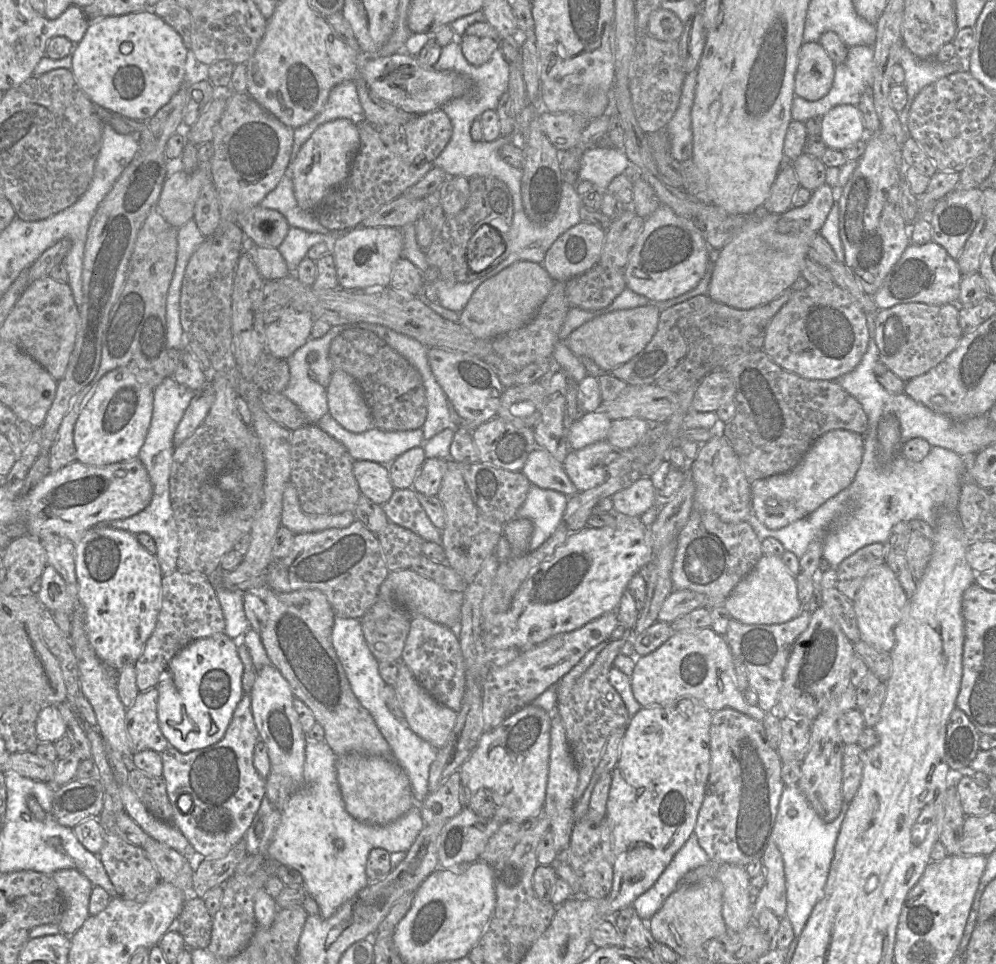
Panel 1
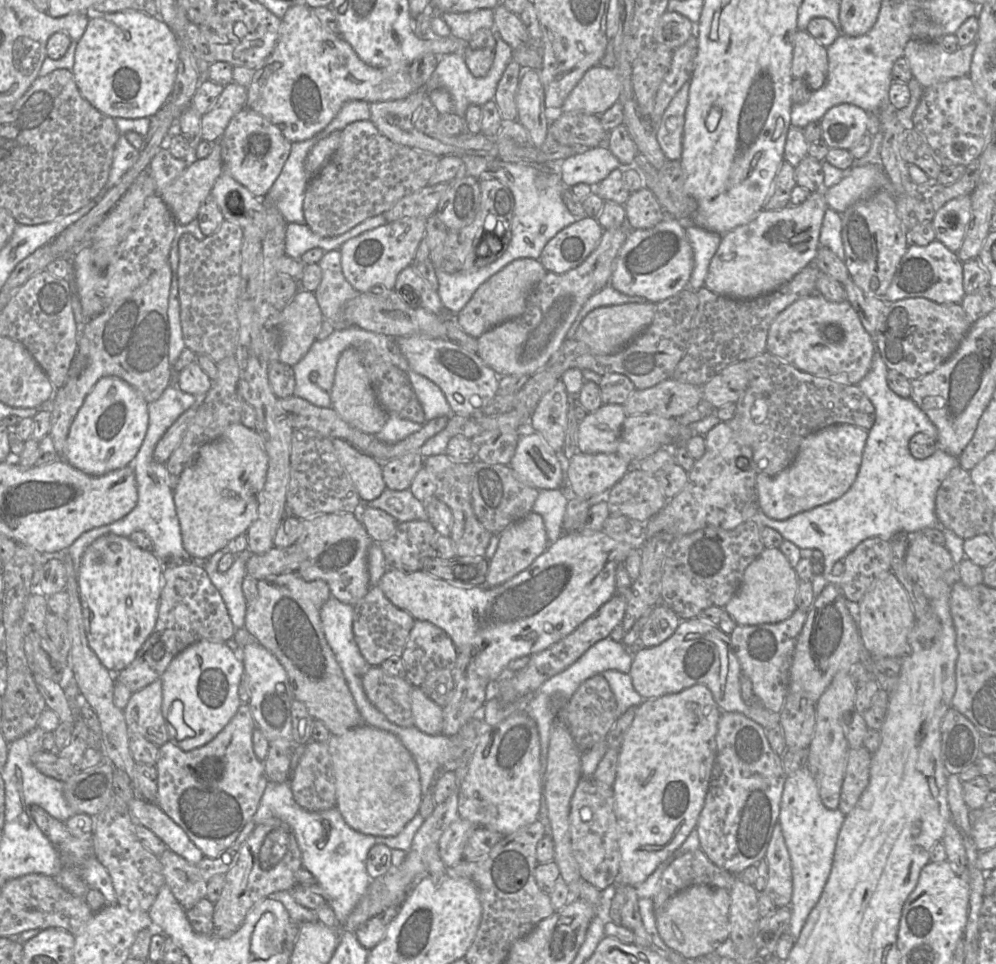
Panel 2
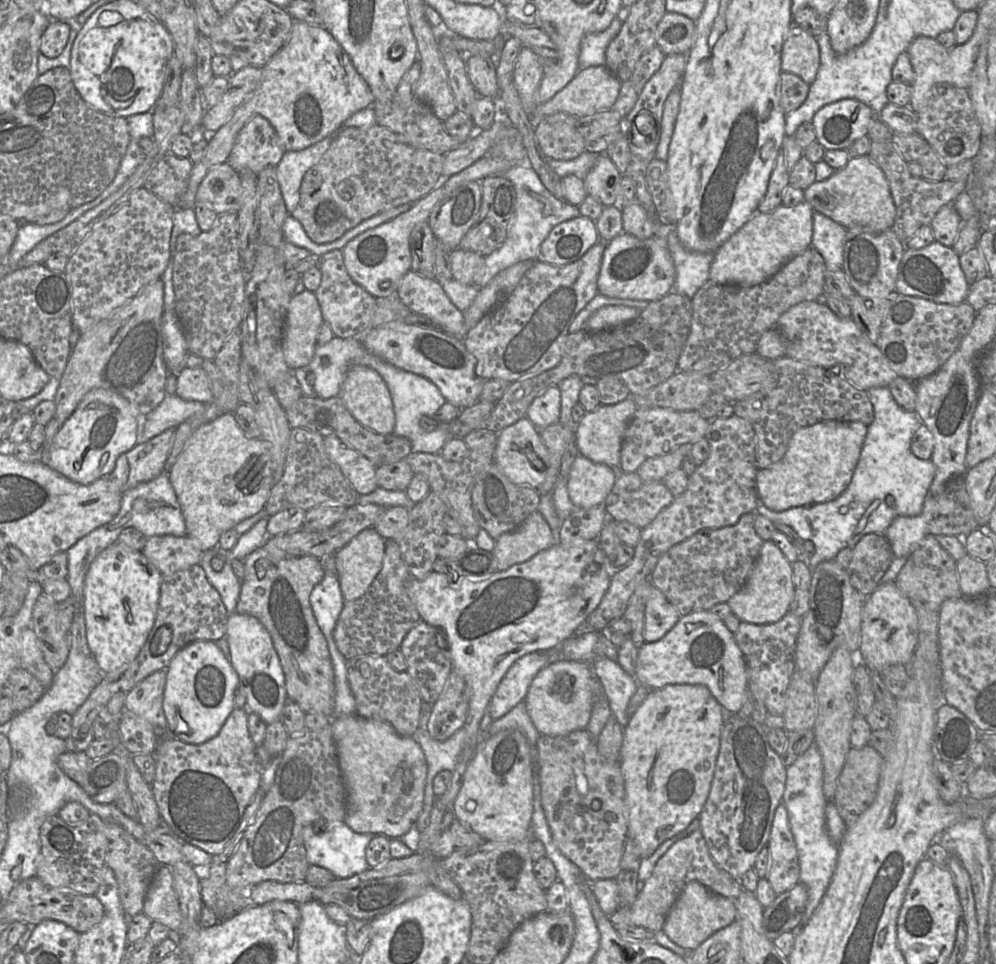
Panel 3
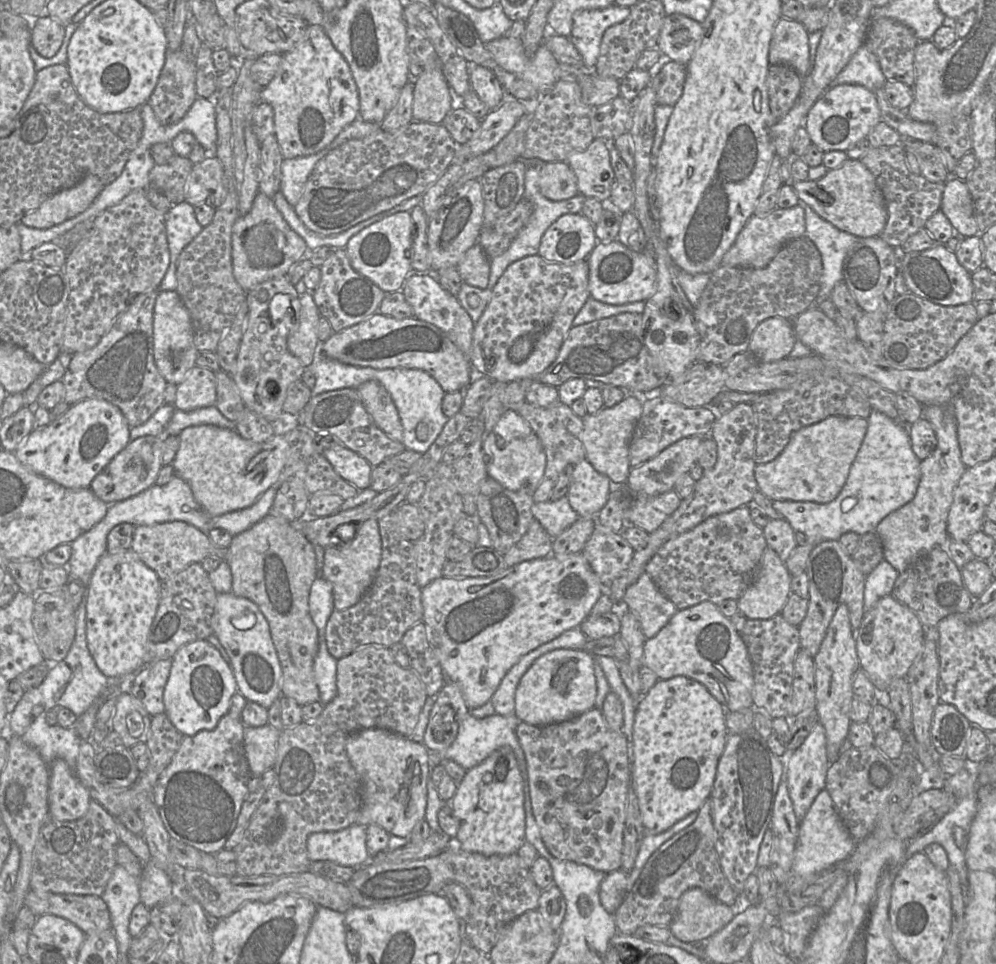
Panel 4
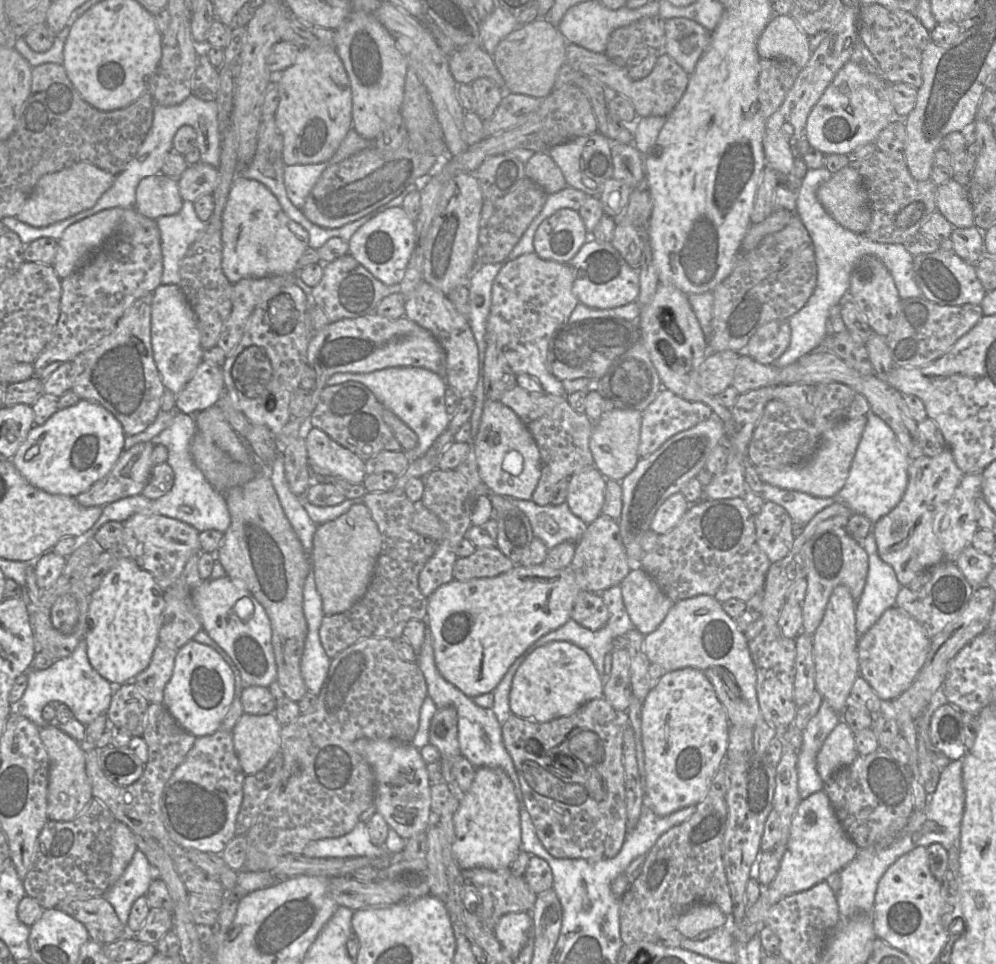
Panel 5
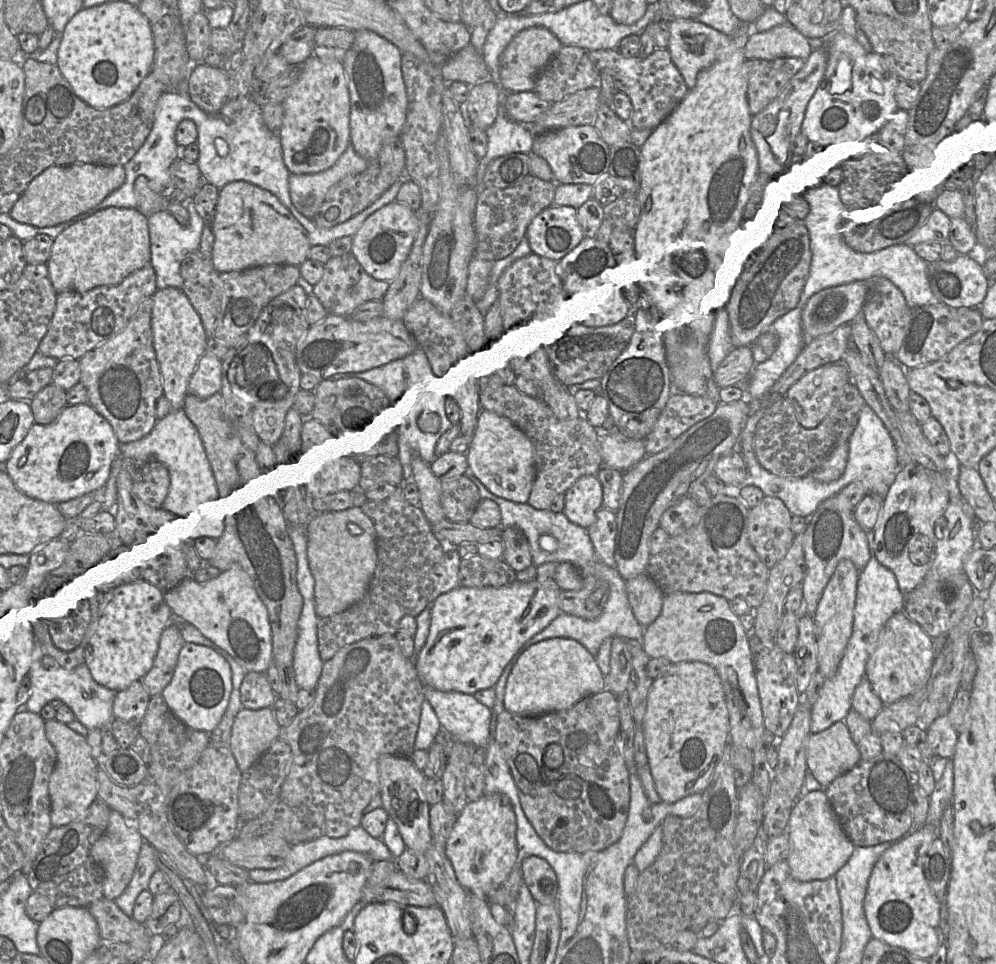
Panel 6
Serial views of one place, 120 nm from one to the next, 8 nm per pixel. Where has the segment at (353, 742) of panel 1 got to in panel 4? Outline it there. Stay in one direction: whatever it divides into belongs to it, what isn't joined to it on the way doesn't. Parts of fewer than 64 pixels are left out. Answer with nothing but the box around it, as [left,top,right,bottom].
[224,514,319,706]

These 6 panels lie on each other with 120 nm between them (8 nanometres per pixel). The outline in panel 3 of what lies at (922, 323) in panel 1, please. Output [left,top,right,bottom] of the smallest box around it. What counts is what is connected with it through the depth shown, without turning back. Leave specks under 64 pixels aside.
[877,294,976,382]

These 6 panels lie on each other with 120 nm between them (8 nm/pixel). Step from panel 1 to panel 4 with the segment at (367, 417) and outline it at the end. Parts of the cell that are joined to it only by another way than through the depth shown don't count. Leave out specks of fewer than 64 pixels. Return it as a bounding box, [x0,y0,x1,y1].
[357,380,403,442]

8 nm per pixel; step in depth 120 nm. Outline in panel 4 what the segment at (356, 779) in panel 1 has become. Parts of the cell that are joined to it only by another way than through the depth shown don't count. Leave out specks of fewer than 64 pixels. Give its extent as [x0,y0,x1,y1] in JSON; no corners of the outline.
[345,728,431,836]

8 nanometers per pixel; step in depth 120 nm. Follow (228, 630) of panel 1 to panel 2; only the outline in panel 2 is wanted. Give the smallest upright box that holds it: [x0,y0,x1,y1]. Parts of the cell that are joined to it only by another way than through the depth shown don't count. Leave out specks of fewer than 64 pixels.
[202,549,253,629]

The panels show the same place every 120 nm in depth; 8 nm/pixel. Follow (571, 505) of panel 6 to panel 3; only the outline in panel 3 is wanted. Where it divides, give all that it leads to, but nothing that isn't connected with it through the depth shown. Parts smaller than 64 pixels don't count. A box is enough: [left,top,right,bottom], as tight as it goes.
[567,455,617,508]

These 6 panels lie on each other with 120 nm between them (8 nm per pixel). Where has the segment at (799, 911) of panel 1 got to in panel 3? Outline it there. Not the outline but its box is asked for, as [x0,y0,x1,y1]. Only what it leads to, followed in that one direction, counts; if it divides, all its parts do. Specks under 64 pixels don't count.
[782,741,838,925]

